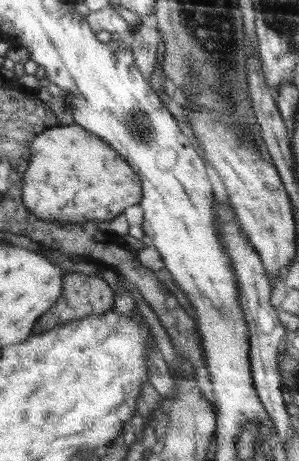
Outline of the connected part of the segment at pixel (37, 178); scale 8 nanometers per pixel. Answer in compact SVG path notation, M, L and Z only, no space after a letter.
M76 124L54 126L35 137L22 185L24 205L38 219L62 219L79 225L90 219L95 224L112 221L126 207L139 205L143 191L132 165L96 134Z

